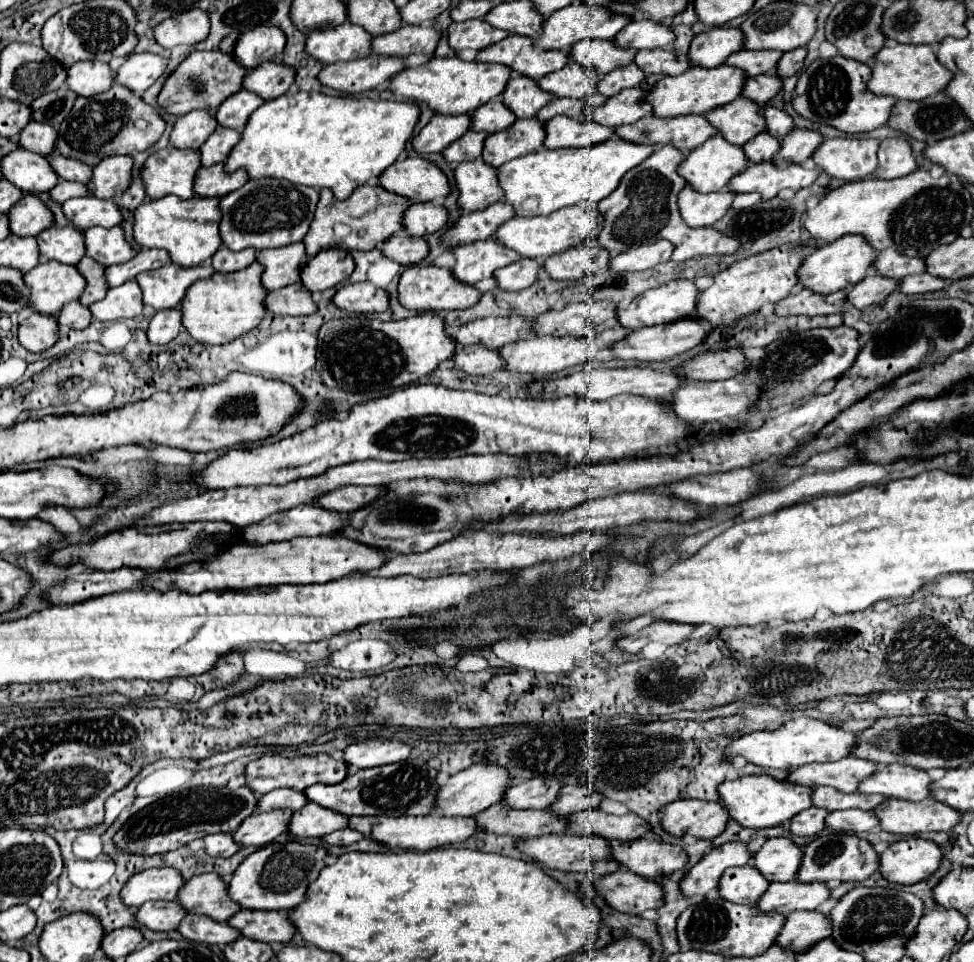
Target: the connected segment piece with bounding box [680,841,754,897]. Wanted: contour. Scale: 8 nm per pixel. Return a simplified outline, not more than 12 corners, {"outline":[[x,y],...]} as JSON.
{"outline":[[748,843],[712,849],[682,881],[684,895],[704,895],[728,867],[752,863]]}

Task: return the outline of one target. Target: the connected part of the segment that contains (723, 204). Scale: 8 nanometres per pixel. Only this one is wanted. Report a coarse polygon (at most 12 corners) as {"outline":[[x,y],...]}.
{"outline":[[686,185],[680,211],[690,227],[712,227],[736,193],[700,193]]}

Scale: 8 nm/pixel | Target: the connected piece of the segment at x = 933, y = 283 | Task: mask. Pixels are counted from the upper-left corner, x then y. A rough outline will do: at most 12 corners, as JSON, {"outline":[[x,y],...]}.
{"outline":[[930,273],[908,275],[900,291],[908,295],[940,291],[944,279]]}

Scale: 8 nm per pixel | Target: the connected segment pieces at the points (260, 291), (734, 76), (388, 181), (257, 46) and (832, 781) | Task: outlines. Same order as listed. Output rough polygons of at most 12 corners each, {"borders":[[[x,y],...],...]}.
{"borders":[[[264,267],[188,289],[182,325],[230,343],[266,317]],[[690,67],[650,89],[654,115],[704,115],[740,97],[746,71]],[[420,155],[392,163],[380,185],[412,199],[450,193],[446,173]],[[278,27],[240,35],[234,57],[246,69],[274,61],[286,47]],[[848,757],[810,763],[788,781],[830,785],[844,793],[876,773],[876,763]]]}

